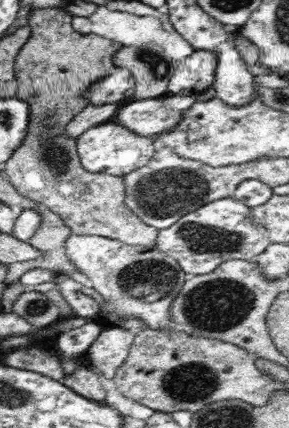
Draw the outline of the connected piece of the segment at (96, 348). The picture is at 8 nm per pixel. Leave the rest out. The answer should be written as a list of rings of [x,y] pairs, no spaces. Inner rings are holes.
[[[106,324],[86,352],[91,369],[112,379],[129,355],[135,333],[134,330]]]

